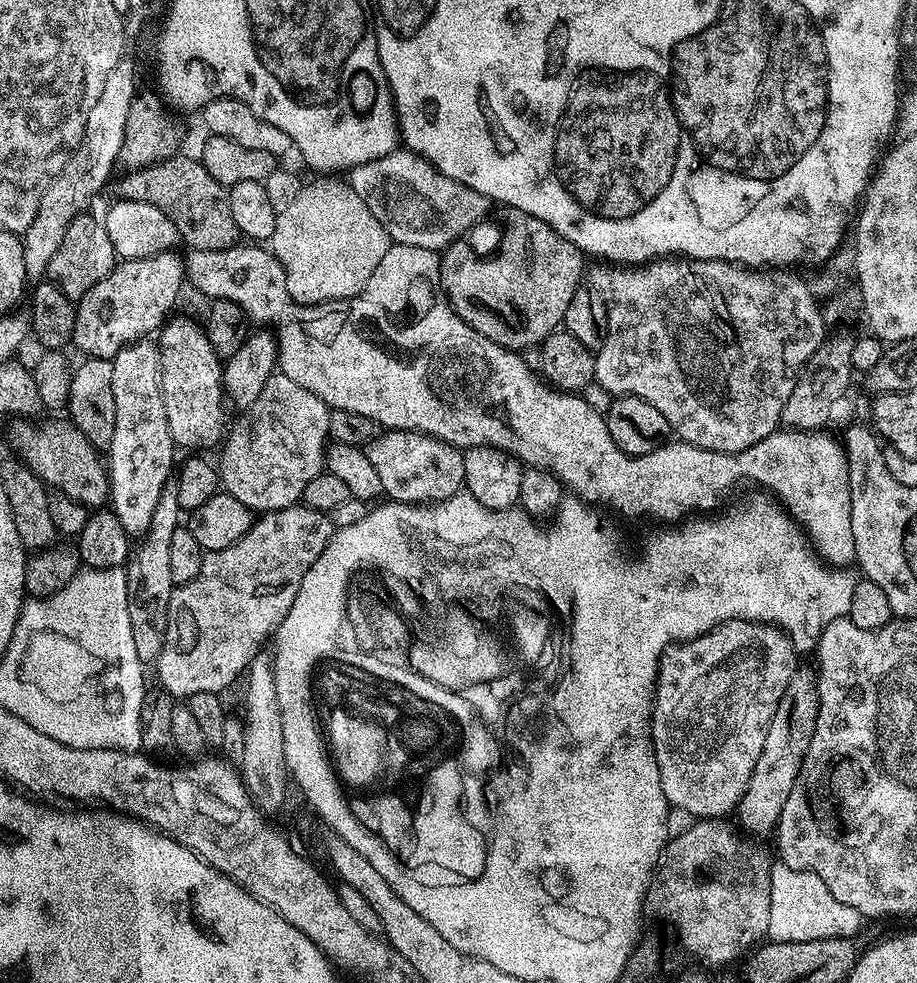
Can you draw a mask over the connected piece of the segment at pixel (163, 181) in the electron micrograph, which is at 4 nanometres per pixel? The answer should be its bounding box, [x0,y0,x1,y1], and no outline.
[119,154,242,250]

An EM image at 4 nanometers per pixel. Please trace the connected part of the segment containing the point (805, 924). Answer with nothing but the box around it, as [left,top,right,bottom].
[768,862,862,942]

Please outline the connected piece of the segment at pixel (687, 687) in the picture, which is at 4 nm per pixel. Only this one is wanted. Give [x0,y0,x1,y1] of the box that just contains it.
[652,620,798,818]

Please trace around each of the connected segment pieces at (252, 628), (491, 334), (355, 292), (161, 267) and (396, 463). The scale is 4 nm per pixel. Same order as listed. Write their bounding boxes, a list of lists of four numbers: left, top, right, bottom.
[[154,502,333,698],[440,211,586,350],[270,176,392,304],[72,252,185,360],[366,430,464,504]]

